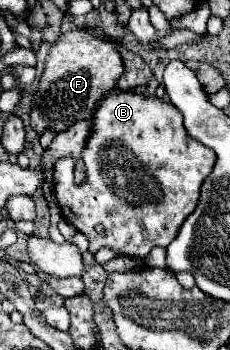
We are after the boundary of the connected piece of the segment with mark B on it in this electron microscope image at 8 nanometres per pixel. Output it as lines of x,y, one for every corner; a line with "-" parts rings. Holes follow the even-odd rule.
112,89
102,97
92,117
92,139
88,139
88,147
84,147
82,155
86,165
86,183
80,187
74,185
76,159
60,159
54,171
54,195
62,217
88,237
90,253
110,247
120,255
144,259
152,247
168,247
184,219
194,211
200,185
214,167
214,157
212,149
186,135
182,115
172,107
172,103
166,103
156,95
-
96,225
102,225
102,233
96,233

